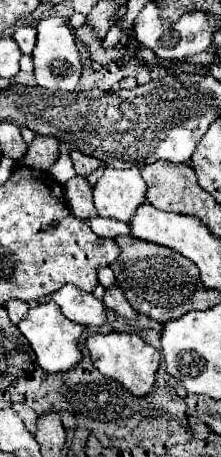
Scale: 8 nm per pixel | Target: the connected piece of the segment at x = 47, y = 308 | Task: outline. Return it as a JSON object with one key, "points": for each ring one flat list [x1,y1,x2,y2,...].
{"points":[[53,300,33,304,31,310,27,312,27,316,17,324,17,328,29,340,29,344,37,356,37,364,49,374,71,370,83,358,83,352,79,348,79,338,83,334,83,326,67,320]]}

